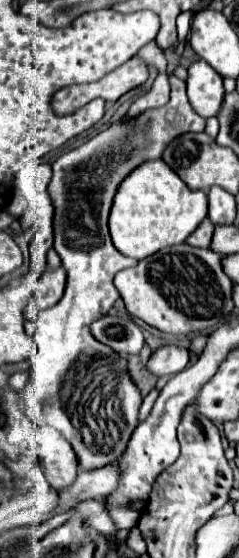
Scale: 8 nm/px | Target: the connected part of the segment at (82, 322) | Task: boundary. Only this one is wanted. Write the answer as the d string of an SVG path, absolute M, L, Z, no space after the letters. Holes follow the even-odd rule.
M174 74L170 76L170 82L172 82L172 92L170 92L170 102L168 102L166 106L162 106L162 108L154 108L154 110L146 110L144 114L140 114L140 118L136 118L136 122L128 122L128 126L124 126L124 120L120 120L120 122L112 124L112 126L110 126L108 130L100 132L98 136L94 136L92 140L88 140L88 142L86 142L84 146L80 146L80 148L76 148L76 150L70 150L70 152L62 154L62 156L60 156L60 158L58 158L58 160L56 160L56 162L52 164L52 170L54 170L54 176L52 176L52 182L50 182L50 194L52 194L52 200L54 200L54 206L56 206L56 214L54 214L54 250L58 252L58 256L60 256L60 260L62 260L62 266L64 266L64 270L66 270L66 274L68 274L70 278L68 278L68 282L66 282L66 292L64 292L62 300L60 300L60 302L58 302L56 306L52 306L52 308L46 308L46 310L42 310L42 312L40 312L40 316L38 316L38 318L34 320L34 326L36 326L36 334L34 334L34 340L36 340L36 354L34 354L34 356L32 356L32 358L30 358L29 360L29 378L26 387L24 388L24 390L22 390L22 402L24 402L24 412L26 412L27 417L29 416L30 424L32 424L32 432L28 434L28 437L34 434L34 430L36 430L36 428L50 428L50 430L54 428L56 432L62 432L62 434L64 434L64 438L66 438L66 440L68 440L68 442L70 442L70 444L74 446L74 450L76 450L76 454L78 454L78 462L80 462L80 466L84 466L86 470L90 470L90 468L94 470L96 466L104 466L104 464L112 462L112 460L100 460L100 456L98 456L98 454L94 454L94 452L108 452L110 448L114 448L114 444L116 444L116 442L120 440L120 436L122 436L122 440L124 440L124 448L126 448L126 444L128 444L128 440L130 440L130 436L132 436L132 432L134 432L134 428L136 428L136 424L138 424L138 422L136 422L136 410L138 410L138 408L140 408L140 404L142 404L142 392L140 392L140 388L138 388L138 386L136 386L136 384L132 382L132 378L130 378L130 372L128 372L128 364L126 364L126 358L124 358L124 356L118 356L118 354L116 354L114 350L110 350L110 348L108 348L106 344L98 342L98 340L96 340L96 338L92 336L92 332L90 332L90 324L92 324L92 322L94 322L96 318L102 318L104 314L108 314L108 312L110 312L110 308L114 306L114 302L116 302L116 300L118 300L118 296L120 296L120 294L118 294L118 290L116 290L116 288L114 288L114 284L112 284L112 278L114 278L114 274L116 274L116 272L120 272L120 270L124 270L124 268L130 268L130 266L134 266L134 264L136 264L136 260L132 260L132 258L128 258L128 256L120 254L120 252L118 252L118 250L114 248L112 240L110 240L110 234L108 234L108 214L110 214L110 206L112 206L112 198L114 198L114 194L116 194L116 190L118 190L118 186L120 186L120 180L124 180L124 178L126 178L126 176L130 174L130 170L134 170L134 168L136 168L136 166L140 166L142 162L148 162L148 160L156 160L156 158L160 158L160 156L162 156L162 152L164 152L164 148L168 146L168 142L172 142L172 140L174 140L174 138L176 138L178 134L184 134L184 132L202 132L202 130L206 128L206 120L204 120L204 118L200 118L200 116L198 116L198 114L196 114L196 112L192 110L192 106L190 106L190 102L188 102L188 96L186 96L186 84L184 84L184 82L180 80L180 78L176 78ZM82 378L90 378L90 380L92 380L92 382L90 382L90 384L88 384L88 386L84 388L84 392L88 392L88 390L92 390L92 392L90 392L90 396L88 396L88 398L86 398L86 394L82 392L82 398L80 398L80 402L82 402L82 406L84 406L84 408L82 408L82 414L86 414L88 422L86 422L86 420L84 420L84 422L80 422L80 424L84 424L84 428L76 428L76 426L74 426L74 422L70 422L70 420L68 420L68 416L66 416L66 412L64 412L64 386L66 386L66 382L72 382L72 380L76 380L76 384L80 384L80 380L82 380Z

